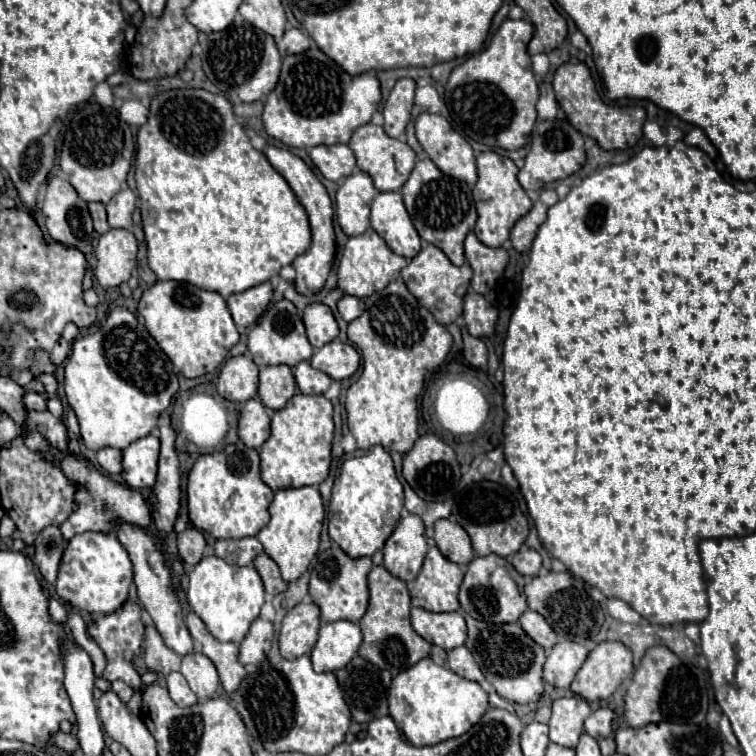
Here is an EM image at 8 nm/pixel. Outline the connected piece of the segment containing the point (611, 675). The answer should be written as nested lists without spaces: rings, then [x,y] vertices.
[[[624,643],[596,644],[570,685],[570,689],[586,701],[608,699],[634,671],[632,651]]]

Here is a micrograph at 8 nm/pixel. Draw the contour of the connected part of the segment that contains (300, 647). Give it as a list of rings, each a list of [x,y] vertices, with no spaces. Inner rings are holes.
[[[298,603],[290,609],[282,621],[280,629],[280,653],[286,659],[296,659],[308,655],[318,639],[320,609],[314,603]]]

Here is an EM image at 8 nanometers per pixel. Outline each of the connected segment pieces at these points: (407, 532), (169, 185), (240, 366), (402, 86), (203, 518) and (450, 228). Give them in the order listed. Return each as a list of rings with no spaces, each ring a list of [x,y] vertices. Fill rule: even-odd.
[[[404,515],[384,545],[384,567],[402,581],[416,579],[428,551],[424,523],[418,515]]]
[[[174,89],[164,91],[152,99],[148,123],[138,131],[138,151],[136,151],[136,185],[140,195],[140,211],[142,211],[142,225],[146,233],[147,261],[150,269],[156,273],[160,281],[174,279],[174,281],[188,281],[200,289],[216,291],[222,297],[228,297],[236,291],[246,291],[256,283],[268,281],[272,275],[286,265],[290,265],[298,255],[302,255],[310,247],[310,223],[304,207],[296,199],[294,191],[286,183],[286,179],[270,165],[270,161],[252,147],[244,127],[236,121],[232,113],[232,105],[224,95],[214,95],[204,89]]]
[[[248,355],[230,357],[220,371],[218,393],[228,401],[248,401],[258,391],[258,367]]]
[[[400,79],[390,91],[390,97],[382,111],[384,131],[390,137],[400,137],[406,131],[406,125],[410,121],[410,111],[414,105],[414,91],[416,91],[414,79]]]
[[[242,441],[226,445],[218,453],[200,455],[188,475],[186,493],[190,521],[214,539],[254,537],[270,521],[268,507],[274,491],[260,477],[258,451],[246,447]]]
[[[422,159],[414,165],[412,175],[404,183],[402,197],[418,235],[440,247],[452,263],[464,265],[464,239],[474,229],[478,219],[470,187],[464,181],[444,175],[430,159]]]

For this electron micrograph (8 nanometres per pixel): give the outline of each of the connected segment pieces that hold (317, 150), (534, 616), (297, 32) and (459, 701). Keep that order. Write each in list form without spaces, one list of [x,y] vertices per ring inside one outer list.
[[[318,145],[310,151],[310,159],[330,181],[342,181],[356,167],[354,153],[348,149],[348,145]]]
[[[526,611],[526,613],[520,617],[520,625],[522,625],[524,631],[526,631],[536,643],[540,643],[546,651],[550,651],[550,649],[556,645],[556,641],[558,641],[554,629],[552,629],[552,627],[546,623],[546,619],[544,619],[540,613],[536,613],[536,611]]]
[[[294,27],[288,29],[284,33],[284,37],[280,39],[280,43],[278,43],[278,47],[280,47],[280,51],[284,55],[288,55],[288,53],[302,53],[302,51],[308,49],[308,45],[310,45],[310,37],[302,29],[294,29]]]
[[[426,657],[392,679],[388,689],[388,707],[390,717],[404,737],[412,745],[424,747],[464,735],[488,709],[488,695],[478,683],[468,681]]]

